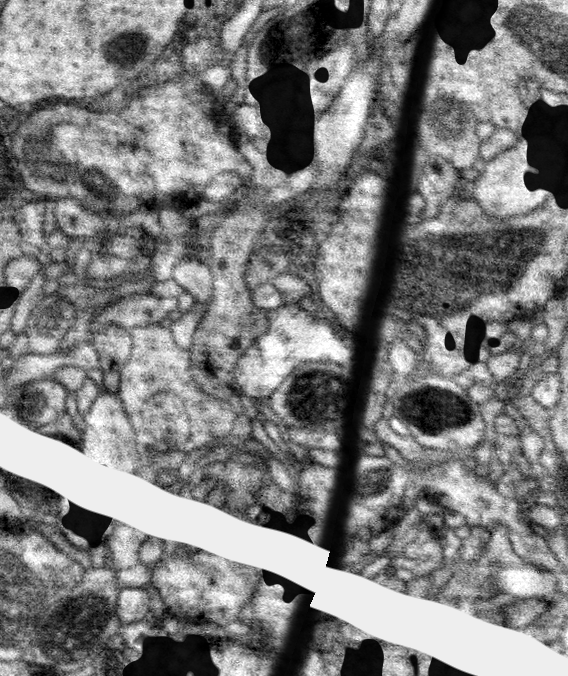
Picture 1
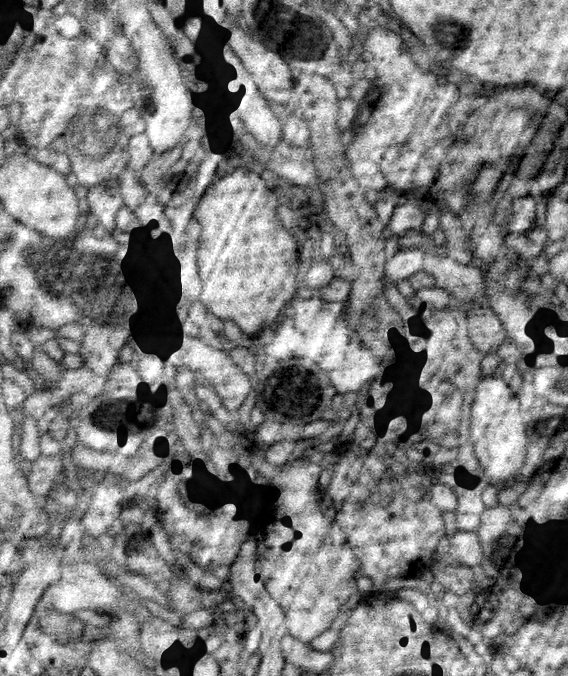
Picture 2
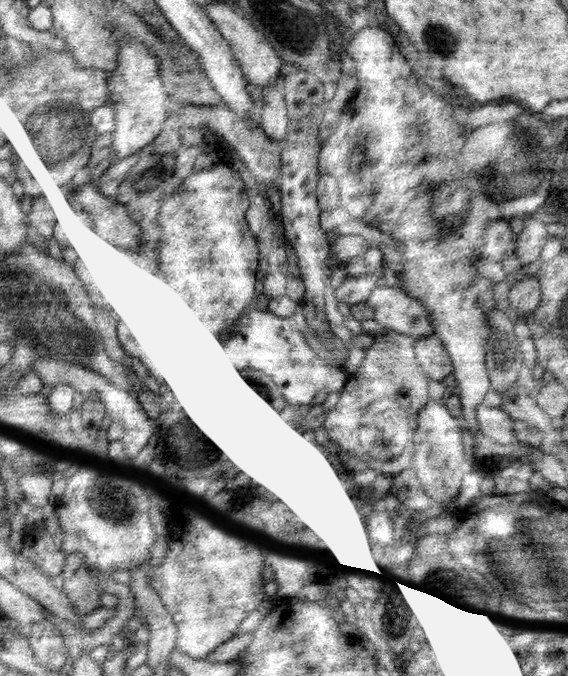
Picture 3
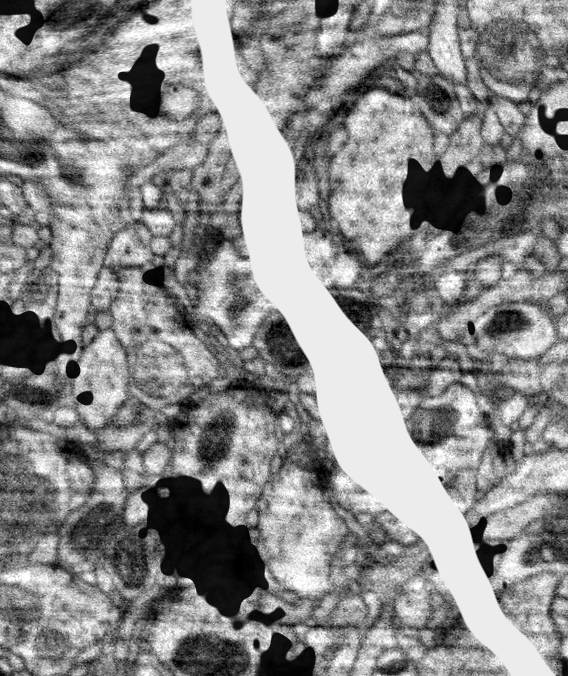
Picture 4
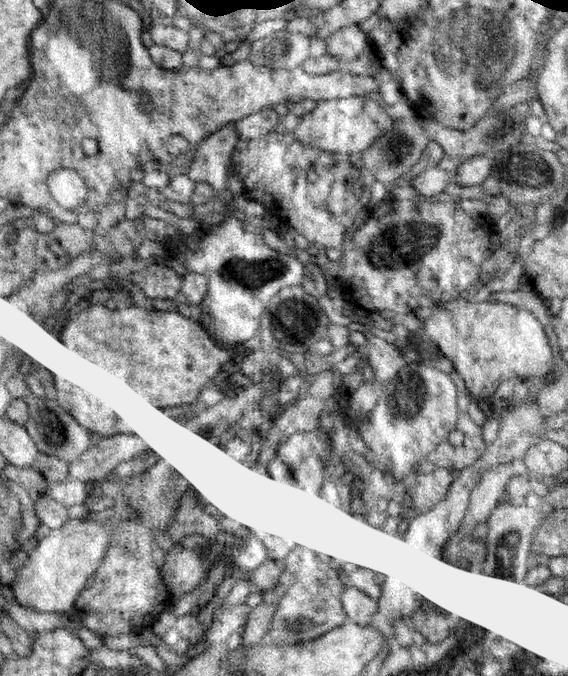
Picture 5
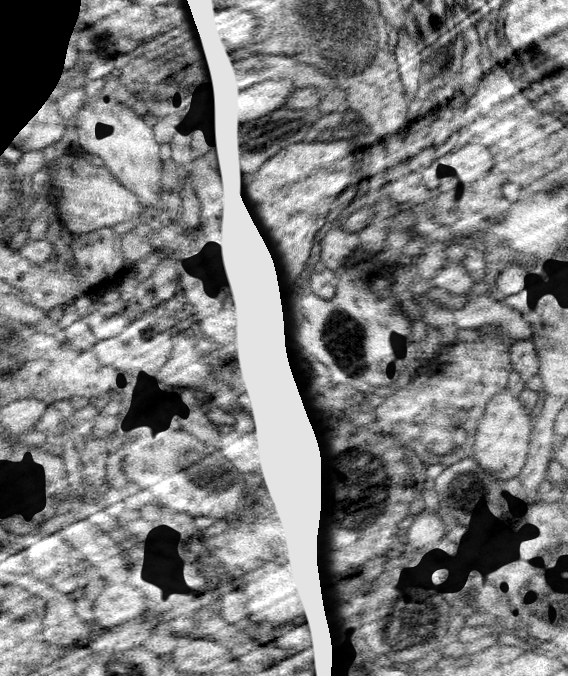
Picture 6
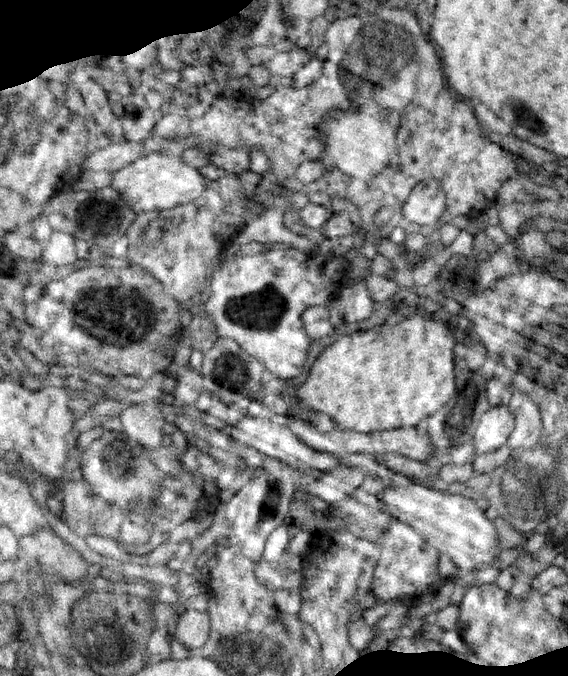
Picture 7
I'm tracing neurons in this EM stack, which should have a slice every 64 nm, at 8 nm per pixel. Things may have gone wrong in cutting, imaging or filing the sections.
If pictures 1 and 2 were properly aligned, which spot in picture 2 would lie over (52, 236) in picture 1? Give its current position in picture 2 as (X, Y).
(537, 231)

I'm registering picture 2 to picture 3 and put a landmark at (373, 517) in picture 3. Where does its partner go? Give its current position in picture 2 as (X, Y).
(439, 488)

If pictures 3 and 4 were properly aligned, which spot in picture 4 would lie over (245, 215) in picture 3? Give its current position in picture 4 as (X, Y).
(348, 136)

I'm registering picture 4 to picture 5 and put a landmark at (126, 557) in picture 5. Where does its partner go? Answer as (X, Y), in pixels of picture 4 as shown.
(554, 187)

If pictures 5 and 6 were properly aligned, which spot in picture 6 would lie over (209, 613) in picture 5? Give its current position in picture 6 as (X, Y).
(54, 273)

